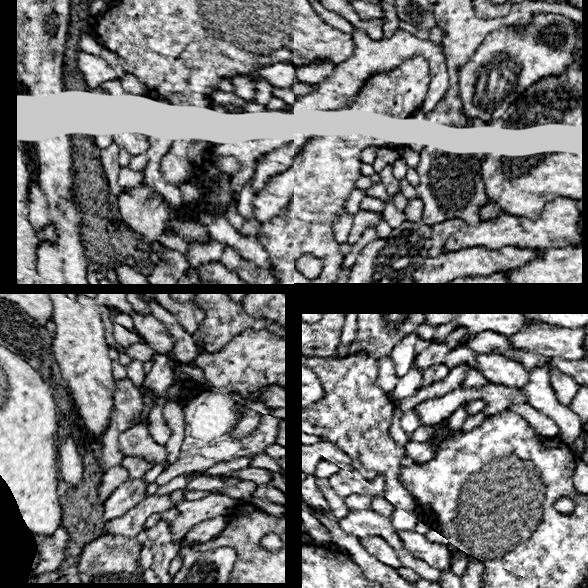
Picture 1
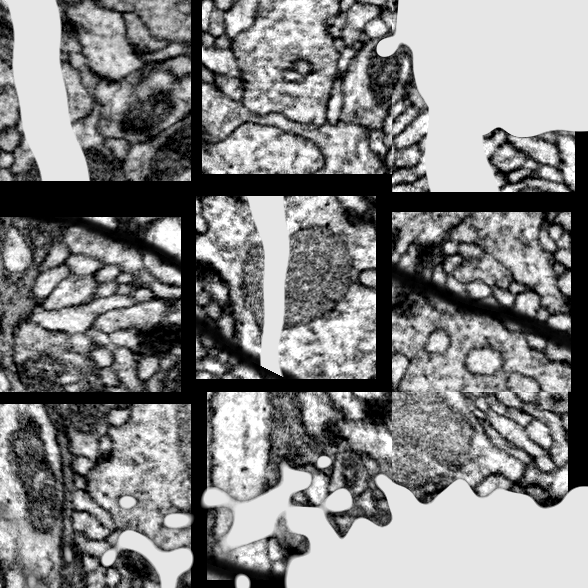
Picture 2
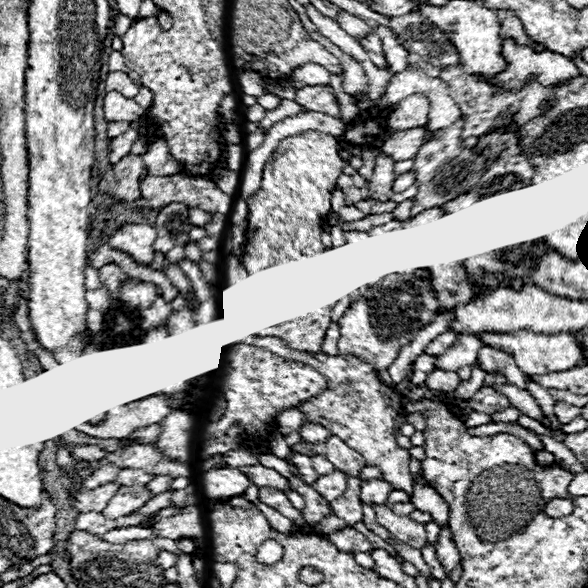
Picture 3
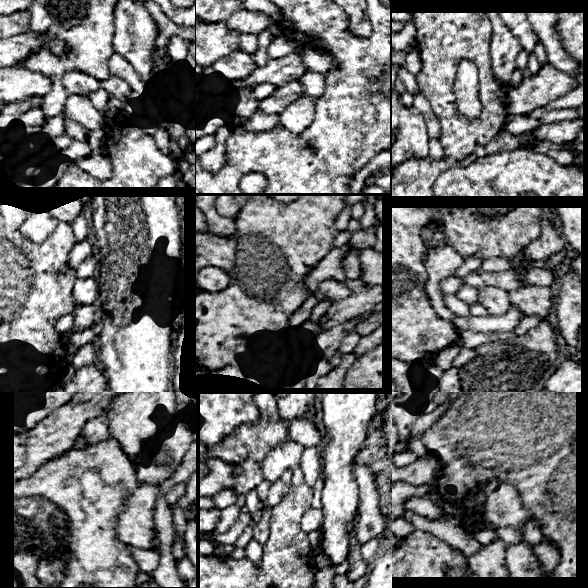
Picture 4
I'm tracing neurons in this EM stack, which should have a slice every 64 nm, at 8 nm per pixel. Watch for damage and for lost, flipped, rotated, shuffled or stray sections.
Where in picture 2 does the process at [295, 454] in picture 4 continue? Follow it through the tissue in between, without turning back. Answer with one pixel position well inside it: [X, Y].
[316, 486]

